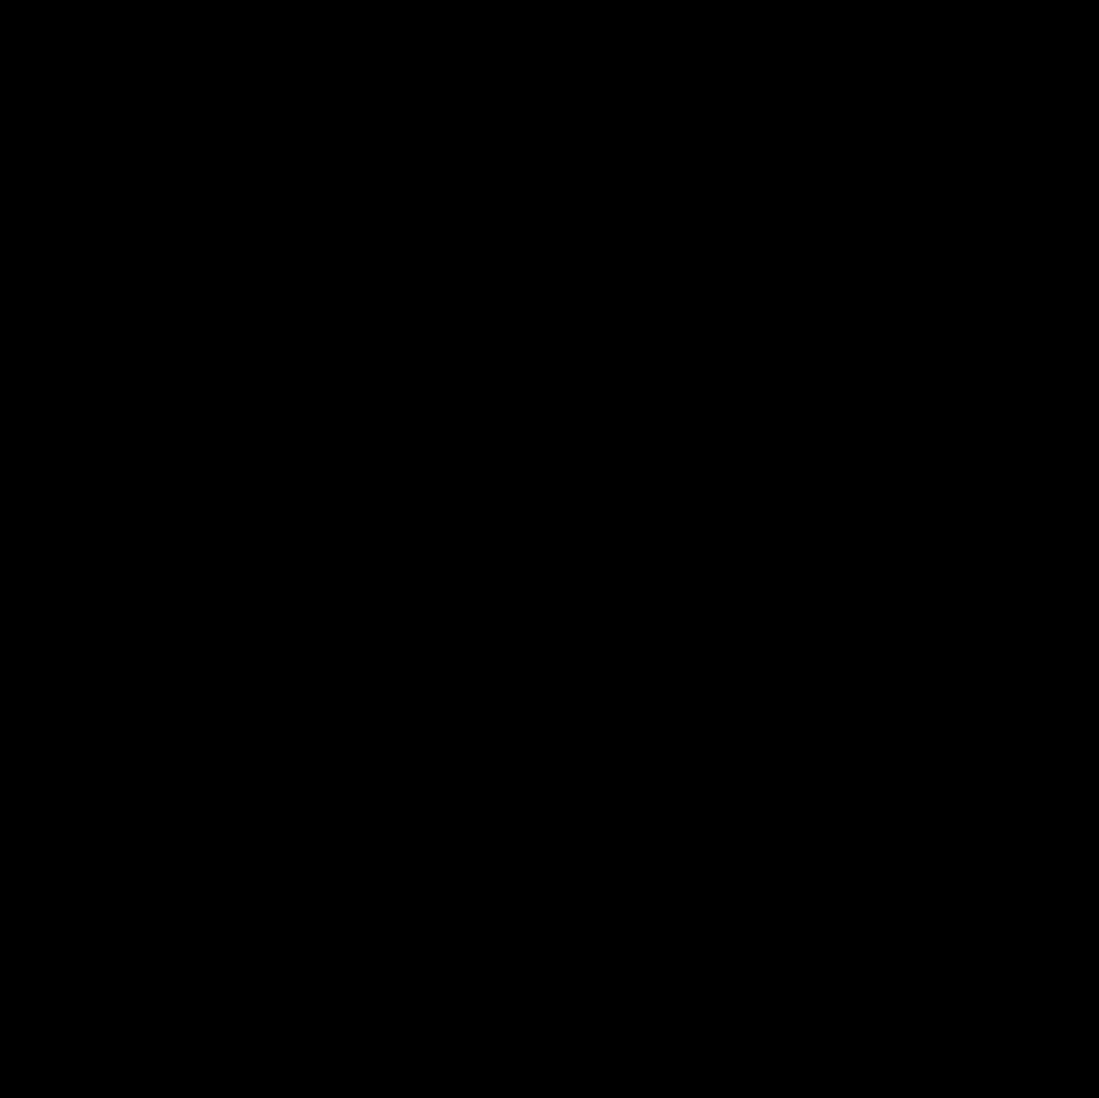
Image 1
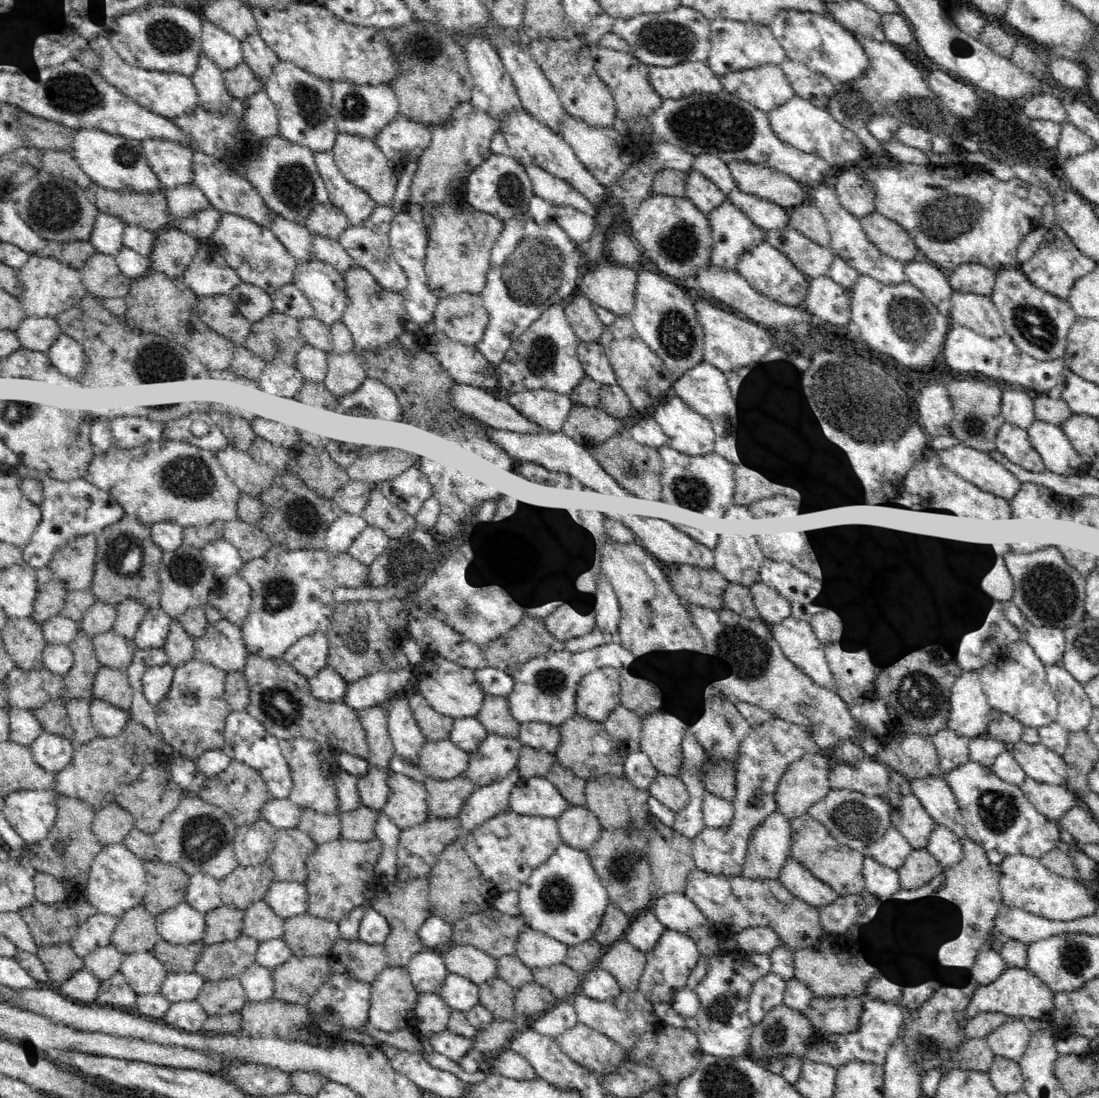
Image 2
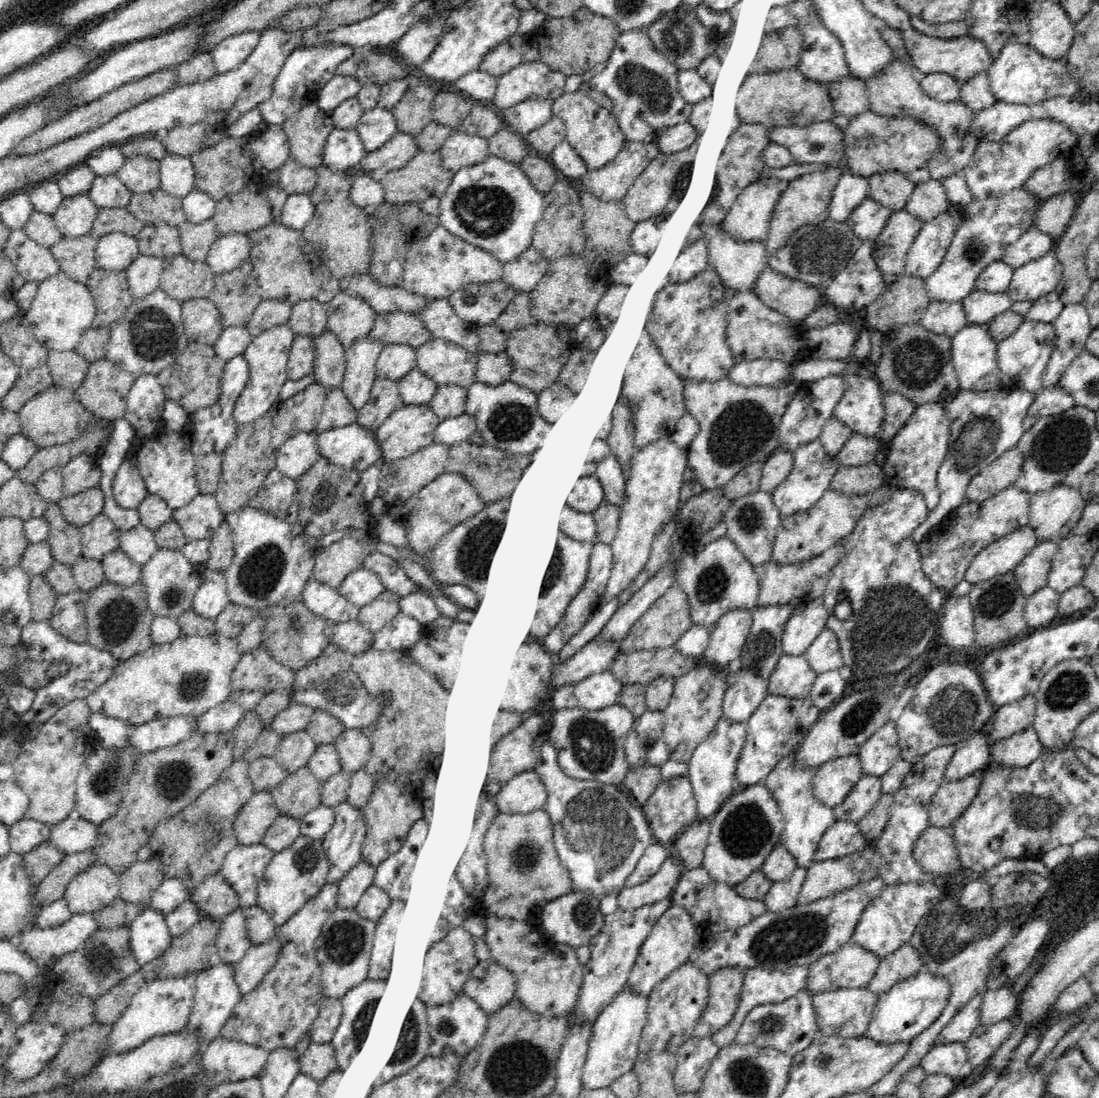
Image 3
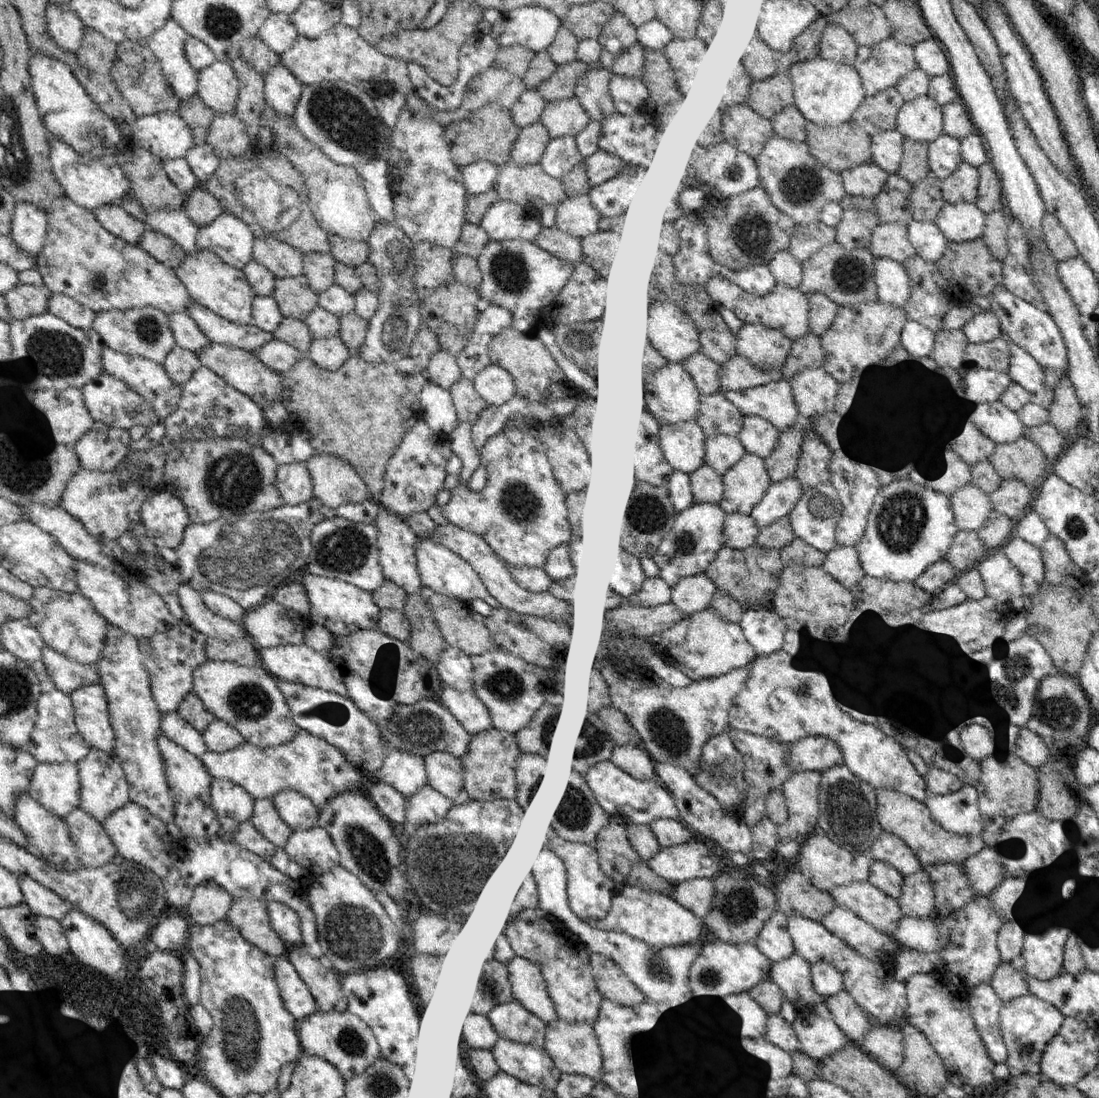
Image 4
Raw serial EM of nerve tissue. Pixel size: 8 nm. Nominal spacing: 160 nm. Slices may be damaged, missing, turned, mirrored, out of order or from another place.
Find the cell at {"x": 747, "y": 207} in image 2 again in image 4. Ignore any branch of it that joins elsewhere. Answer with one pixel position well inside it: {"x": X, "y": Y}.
{"x": 232, "y": 806}

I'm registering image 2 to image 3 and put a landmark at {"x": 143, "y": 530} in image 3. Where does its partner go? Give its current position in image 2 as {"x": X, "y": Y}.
{"x": 163, "y": 643}

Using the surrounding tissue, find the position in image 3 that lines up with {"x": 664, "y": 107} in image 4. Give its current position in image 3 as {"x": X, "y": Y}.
{"x": 93, "y": 443}

